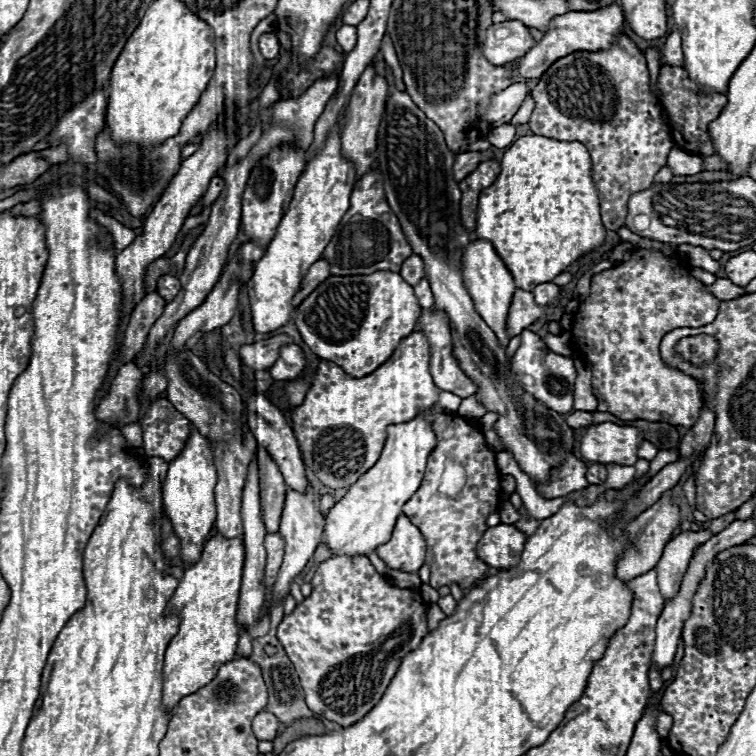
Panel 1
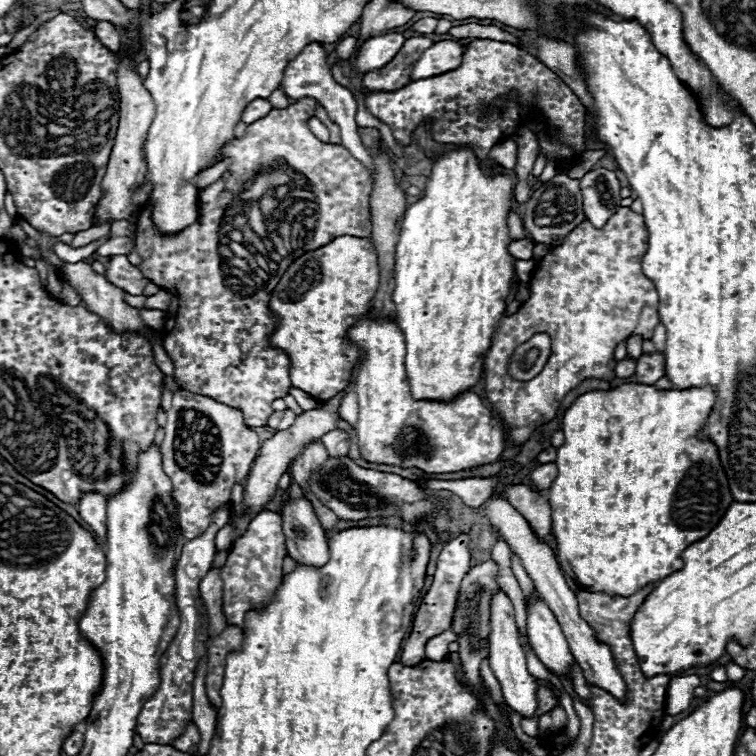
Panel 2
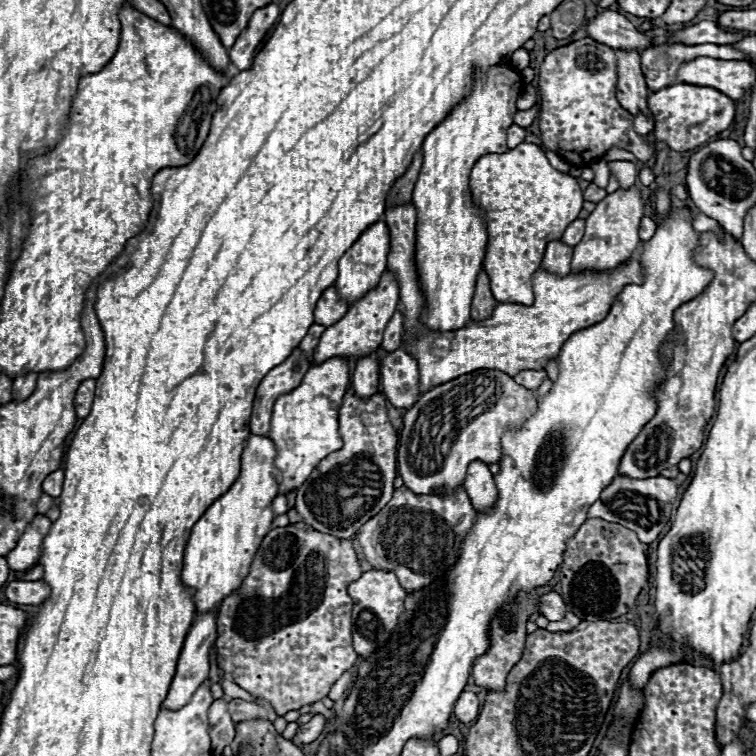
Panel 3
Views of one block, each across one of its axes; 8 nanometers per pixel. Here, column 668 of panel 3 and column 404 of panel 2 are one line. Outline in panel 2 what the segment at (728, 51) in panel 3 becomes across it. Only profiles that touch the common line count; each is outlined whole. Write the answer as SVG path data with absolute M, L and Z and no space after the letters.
M408 38L406 44L402 46L402 50L398 52L398 56L394 56L394 60L390 64L386 64L386 68L380 68L378 72L368 72L366 76L362 76L362 86L364 92L368 90L398 90L406 84L412 82L410 72L414 66L414 60L418 60L418 56L422 56L422 52L426 48L430 48L430 40L428 38Z

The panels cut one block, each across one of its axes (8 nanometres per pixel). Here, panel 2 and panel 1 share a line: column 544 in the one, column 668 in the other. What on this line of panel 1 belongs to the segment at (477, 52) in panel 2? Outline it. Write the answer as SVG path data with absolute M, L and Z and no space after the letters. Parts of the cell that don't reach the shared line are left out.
M662 65L657 79L656 92L652 91L662 106L666 108L670 128L672 128L672 138L674 144L684 150L684 152L694 152L700 156L712 156L716 154L712 138L708 134L708 124L714 122L722 108L726 106L728 98L724 94L710 94L710 96L698 96L696 94L696 84L688 78L688 72L684 68L672 68L672 66Z

